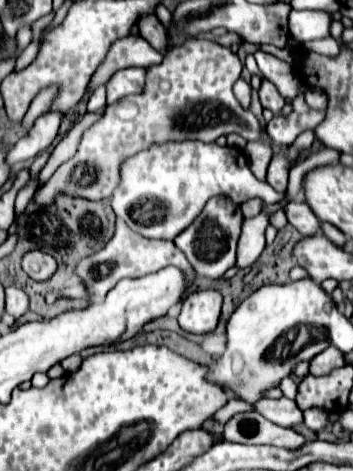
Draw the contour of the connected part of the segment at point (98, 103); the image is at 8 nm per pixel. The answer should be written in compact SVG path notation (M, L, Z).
M105 85L98 87L98 90L92 94L92 98L89 99L87 104L88 112L99 111L107 105L106 103L106 88Z

